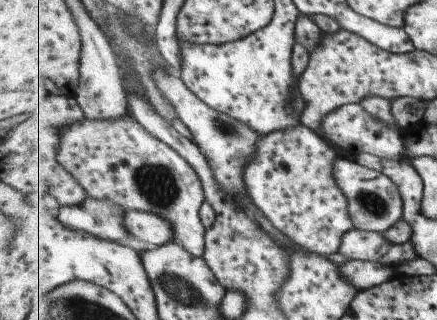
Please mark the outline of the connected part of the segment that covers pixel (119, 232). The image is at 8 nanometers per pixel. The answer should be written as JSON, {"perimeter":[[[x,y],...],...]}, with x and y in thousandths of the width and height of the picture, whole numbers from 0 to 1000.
{"perimeter":[[[201,613],[183,644],[140,647],[130,675],[151,713],[201,725],[229,750],[279,756],[297,734],[284,694],[288,650],[275,650],[252,625],[220,625]]]}

